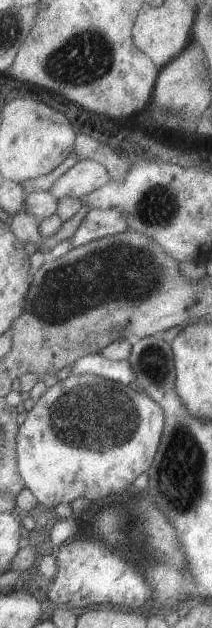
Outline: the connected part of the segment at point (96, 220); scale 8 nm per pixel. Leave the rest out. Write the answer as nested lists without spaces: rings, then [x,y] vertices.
[[[117,208],[90,209],[73,234],[72,247],[77,247],[93,240],[123,233],[127,230],[127,216]]]

